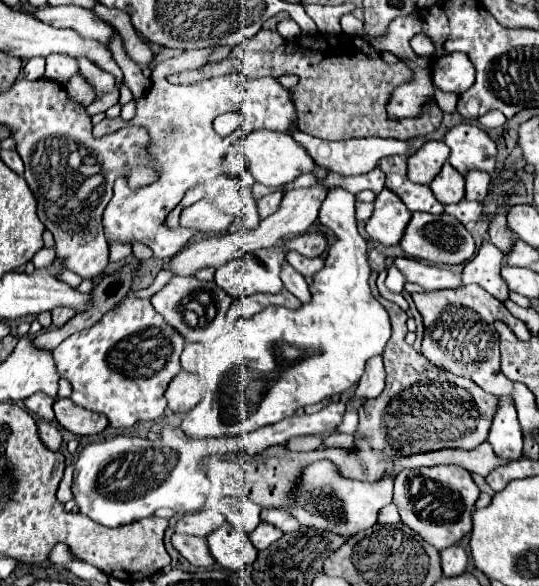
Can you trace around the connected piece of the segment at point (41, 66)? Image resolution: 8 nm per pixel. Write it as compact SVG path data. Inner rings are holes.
M31 58L23 66L23 74L27 80L39 80L45 76L45 58Z

